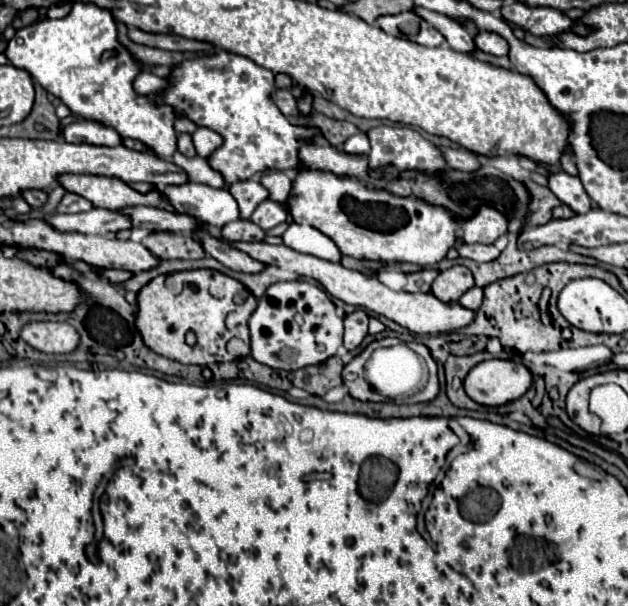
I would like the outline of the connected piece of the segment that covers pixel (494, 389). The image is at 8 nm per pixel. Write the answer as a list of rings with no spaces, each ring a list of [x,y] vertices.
[[[484,360],[464,378],[466,394],[484,406],[502,406],[520,398],[532,384],[530,370],[512,360]]]

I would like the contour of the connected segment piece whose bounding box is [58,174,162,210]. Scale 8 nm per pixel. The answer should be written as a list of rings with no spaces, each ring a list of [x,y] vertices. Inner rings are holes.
[[[64,174],[58,178],[58,184],[62,184],[68,192],[84,196],[94,206],[108,210],[122,210],[134,206],[160,206],[162,202],[160,190],[148,190],[146,194],[142,194],[130,188],[120,178]]]

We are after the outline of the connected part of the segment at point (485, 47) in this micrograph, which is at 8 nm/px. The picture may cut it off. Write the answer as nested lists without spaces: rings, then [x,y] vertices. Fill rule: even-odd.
[[[478,32],[474,36],[474,44],[478,50],[494,56],[506,56],[508,54],[508,44],[502,36],[492,34],[492,32]]]

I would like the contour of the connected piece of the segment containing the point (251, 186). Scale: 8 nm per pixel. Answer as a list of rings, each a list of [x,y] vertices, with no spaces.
[[[258,178],[240,180],[236,184],[230,184],[228,190],[240,206],[240,218],[250,218],[250,214],[256,210],[256,206],[270,196],[270,192],[260,184]]]

